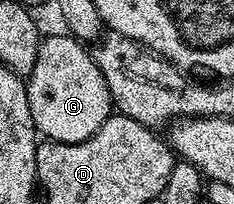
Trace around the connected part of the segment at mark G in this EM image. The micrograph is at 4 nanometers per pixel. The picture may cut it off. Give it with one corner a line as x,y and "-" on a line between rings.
70,34
63,36
46,35
41,41
35,66
30,70
25,89
27,90
27,102
31,102
31,118
35,122
38,133
45,140
58,140
64,144
83,142
107,122
107,118
114,115
113,99
107,90
107,82
94,62
90,49
84,43

